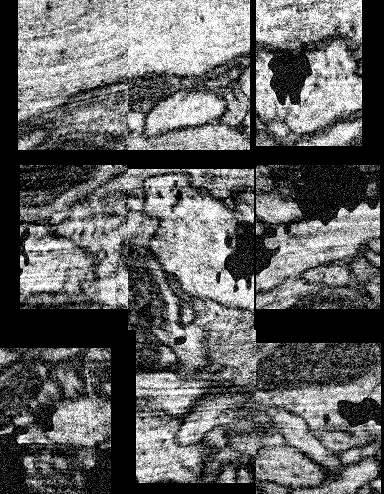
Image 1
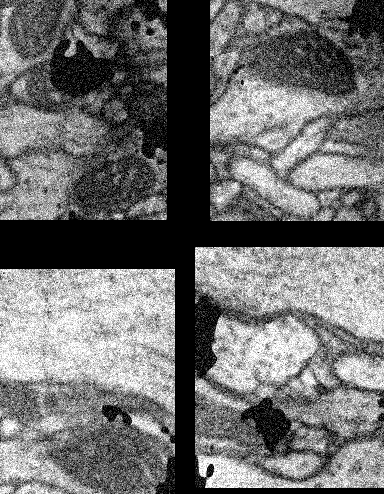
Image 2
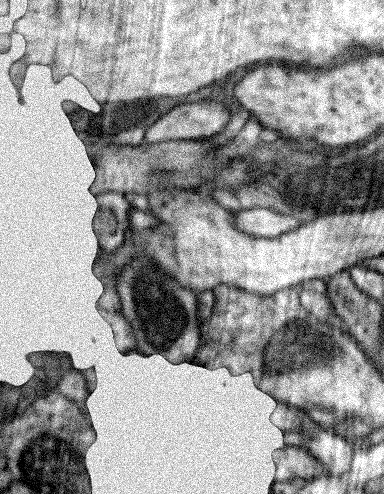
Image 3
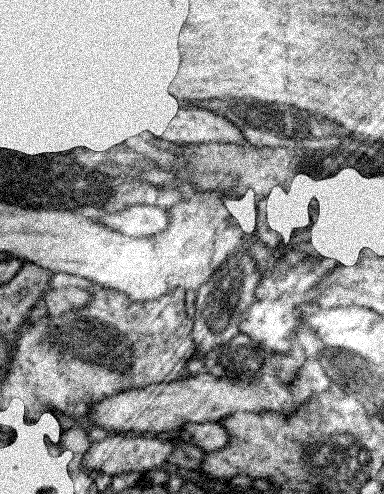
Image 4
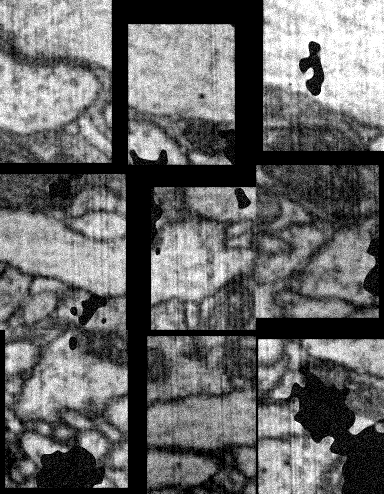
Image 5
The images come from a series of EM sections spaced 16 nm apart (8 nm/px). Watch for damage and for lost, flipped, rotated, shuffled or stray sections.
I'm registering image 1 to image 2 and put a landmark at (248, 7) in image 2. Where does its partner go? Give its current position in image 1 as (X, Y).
(342, 264)

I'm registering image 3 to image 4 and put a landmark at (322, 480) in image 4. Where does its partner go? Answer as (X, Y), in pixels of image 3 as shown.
(68, 486)

